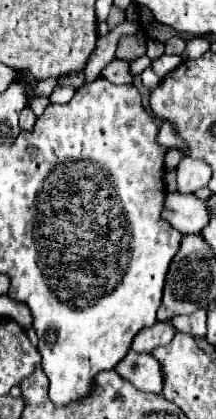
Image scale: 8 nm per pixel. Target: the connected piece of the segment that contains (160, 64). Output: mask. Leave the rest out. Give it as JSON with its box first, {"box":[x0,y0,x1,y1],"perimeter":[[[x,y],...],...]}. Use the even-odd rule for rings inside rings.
{"box":[153,54,181,78],"perimeter":[[[163,54],[163,56],[159,56],[157,60],[153,60],[153,70],[155,70],[155,74],[159,76],[159,78],[163,78],[167,72],[171,72],[171,70],[175,70],[179,64],[181,64],[181,56],[177,56],[177,54]]]}

